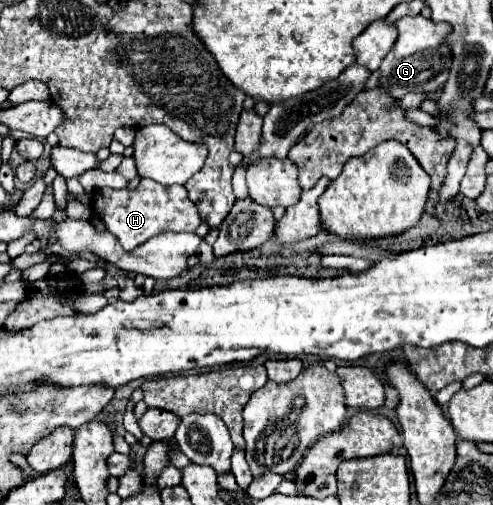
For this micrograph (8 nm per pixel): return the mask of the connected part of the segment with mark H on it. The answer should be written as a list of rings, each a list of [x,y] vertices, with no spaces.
[[[146,178],[134,190],[102,188],[92,192],[92,210],[102,218],[106,230],[120,240],[124,250],[134,250],[136,246],[162,232],[194,232],[200,226],[200,214],[188,200],[184,186],[162,186]]]

